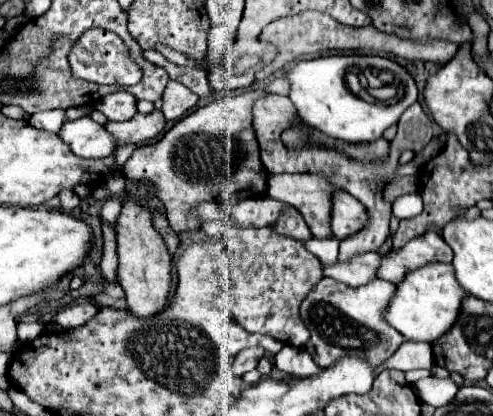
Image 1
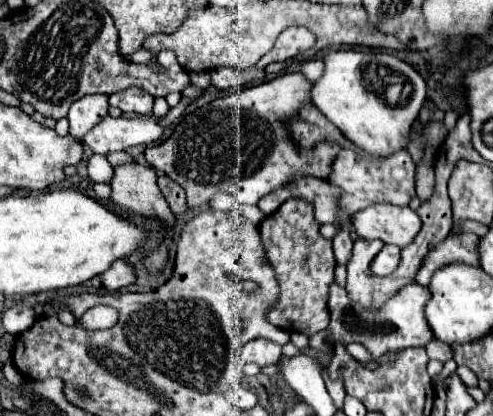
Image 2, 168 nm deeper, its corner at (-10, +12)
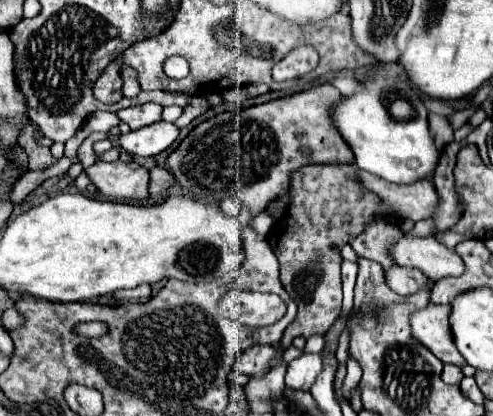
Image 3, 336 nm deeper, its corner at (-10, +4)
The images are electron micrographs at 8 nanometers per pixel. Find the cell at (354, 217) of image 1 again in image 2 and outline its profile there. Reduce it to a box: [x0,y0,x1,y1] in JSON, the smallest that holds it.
[354,204,422,248]

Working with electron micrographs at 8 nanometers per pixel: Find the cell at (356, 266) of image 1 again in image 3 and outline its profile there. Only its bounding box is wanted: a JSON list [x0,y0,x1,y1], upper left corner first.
[384,266,428,296]

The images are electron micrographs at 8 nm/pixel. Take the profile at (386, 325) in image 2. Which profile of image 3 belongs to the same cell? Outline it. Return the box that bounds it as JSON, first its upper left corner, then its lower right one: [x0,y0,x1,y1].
[410,304,466,364]

